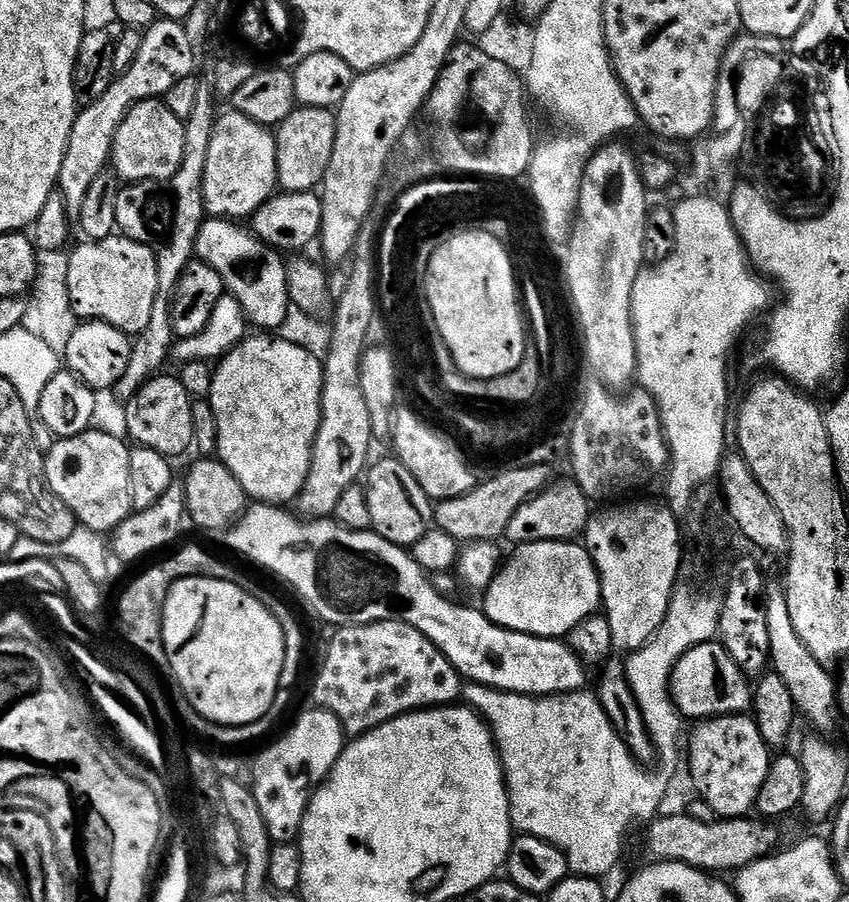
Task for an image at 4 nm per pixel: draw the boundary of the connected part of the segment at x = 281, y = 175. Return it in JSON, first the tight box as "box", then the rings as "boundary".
{"box":[276,107,337,192],"boundary":[[[299,107],[276,132],[277,183],[286,192],[319,189],[330,166],[337,138],[335,113],[329,109]]]}

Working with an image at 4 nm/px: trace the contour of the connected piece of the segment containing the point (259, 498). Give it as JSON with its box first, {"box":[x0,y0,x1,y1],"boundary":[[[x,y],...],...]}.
{"box":[206,334,324,506],"boundary":[[[252,334],[215,365],[212,389],[206,393],[218,430],[219,460],[238,477],[249,497],[259,503],[284,506],[300,496],[312,468],[313,450],[323,416],[324,369],[300,344]]]}

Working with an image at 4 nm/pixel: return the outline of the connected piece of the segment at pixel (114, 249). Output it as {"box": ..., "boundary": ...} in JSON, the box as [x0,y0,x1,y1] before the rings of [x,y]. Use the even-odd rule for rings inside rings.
{"box":[69,234,159,336],"boundary":[[[119,234],[83,243],[69,255],[69,294],[76,316],[107,322],[129,336],[139,336],[150,324],[159,288],[155,249]]]}

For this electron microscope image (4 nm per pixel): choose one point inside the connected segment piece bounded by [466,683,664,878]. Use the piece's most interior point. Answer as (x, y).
(572, 781)

